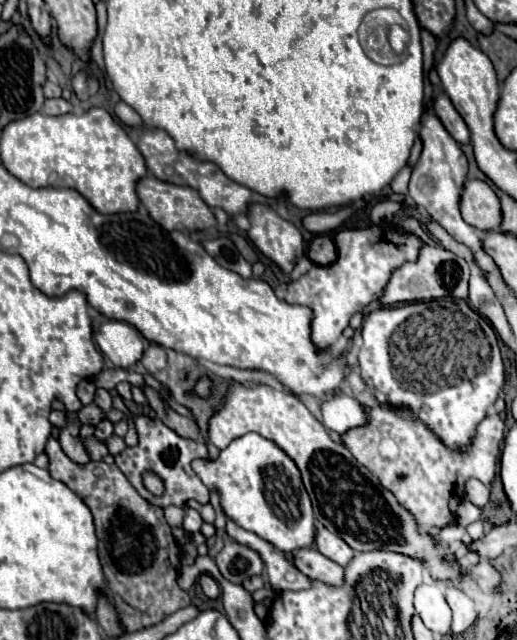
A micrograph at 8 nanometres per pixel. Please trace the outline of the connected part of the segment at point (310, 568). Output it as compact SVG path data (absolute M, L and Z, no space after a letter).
M299 549L293 559L295 569L299 569L309 579L323 581L327 585L341 585L343 583L343 567L321 555L317 549Z

